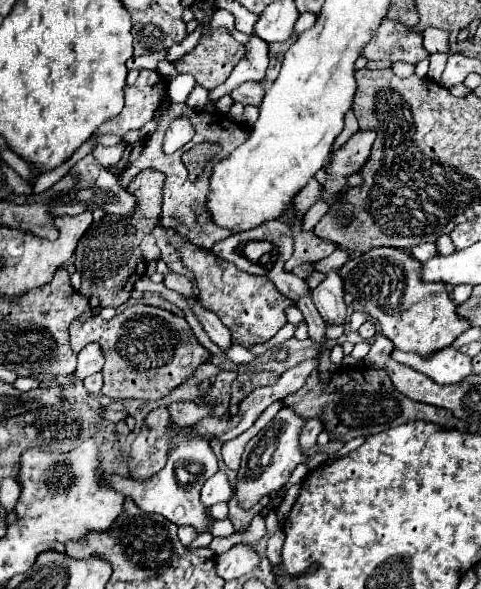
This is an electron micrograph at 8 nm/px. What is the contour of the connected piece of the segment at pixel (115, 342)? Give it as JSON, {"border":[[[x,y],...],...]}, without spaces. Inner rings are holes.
{"border":[[[133,305],[127,307],[123,313],[115,315],[111,321],[101,317],[89,319],[73,319],[71,323],[71,347],[73,351],[81,351],[85,345],[97,341],[105,353],[103,365],[103,395],[111,399],[161,399],[179,383],[189,379],[199,365],[207,361],[207,351],[199,345],[197,337],[193,335],[189,323],[183,317],[177,317],[165,309],[149,307],[149,305]]]}

